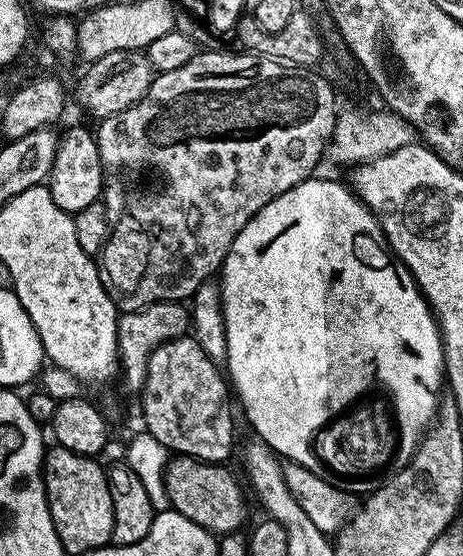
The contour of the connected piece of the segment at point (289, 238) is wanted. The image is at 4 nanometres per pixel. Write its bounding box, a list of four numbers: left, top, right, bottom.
[219,177,445,475]

